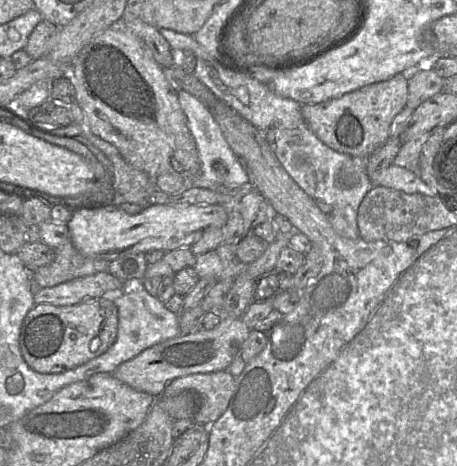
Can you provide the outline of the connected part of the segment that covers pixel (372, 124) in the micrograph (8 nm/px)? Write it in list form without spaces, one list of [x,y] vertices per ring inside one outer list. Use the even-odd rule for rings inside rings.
[[[396,74],[339,97],[302,105],[302,116],[310,130],[328,147],[352,157],[369,157],[389,137],[394,117],[406,106],[408,74]]]

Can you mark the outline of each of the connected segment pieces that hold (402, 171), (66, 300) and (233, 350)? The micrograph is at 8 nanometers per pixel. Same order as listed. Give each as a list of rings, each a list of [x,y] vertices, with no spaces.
[[[393,164],[379,174],[378,179],[376,179],[376,185],[407,194],[419,193],[429,197],[438,196],[437,190],[426,185],[412,171]]]
[[[104,271],[57,286],[41,288],[33,295],[33,299],[36,305],[75,305],[93,298],[111,298],[122,295],[124,293],[123,284],[108,271]]]
[[[222,318],[221,322],[211,330],[179,335],[142,351],[133,359],[119,365],[113,374],[133,389],[156,397],[161,395],[164,388],[177,378],[196,373],[226,370],[240,352],[250,331],[242,318]]]

